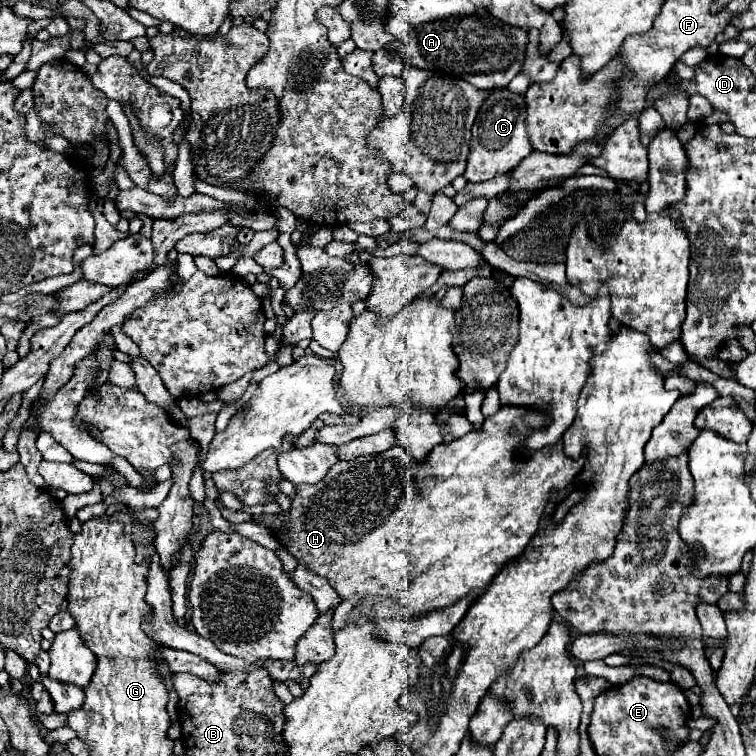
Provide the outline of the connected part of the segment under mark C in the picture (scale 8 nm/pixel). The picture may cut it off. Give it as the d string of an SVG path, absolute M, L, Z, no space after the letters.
M509 90L493 92L481 106L481 112L473 124L473 138L469 144L467 168L465 168L463 176L467 178L467 182L485 182L497 174L505 174L505 172L513 170L531 152L533 152L533 148L529 148L529 140L525 136L523 96L513 94Z

